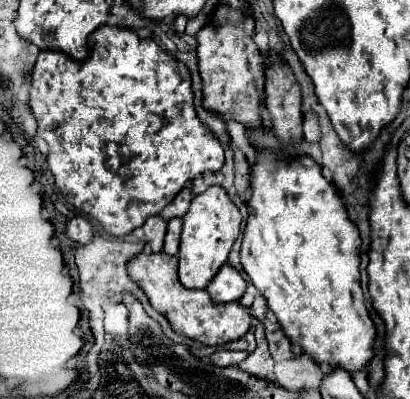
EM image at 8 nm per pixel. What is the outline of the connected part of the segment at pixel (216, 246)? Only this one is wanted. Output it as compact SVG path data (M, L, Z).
M211 186L197 194L189 212L183 218L181 246L179 246L179 282L185 288L205 288L219 268L227 262L233 242L241 232L241 212L227 196L225 188Z

